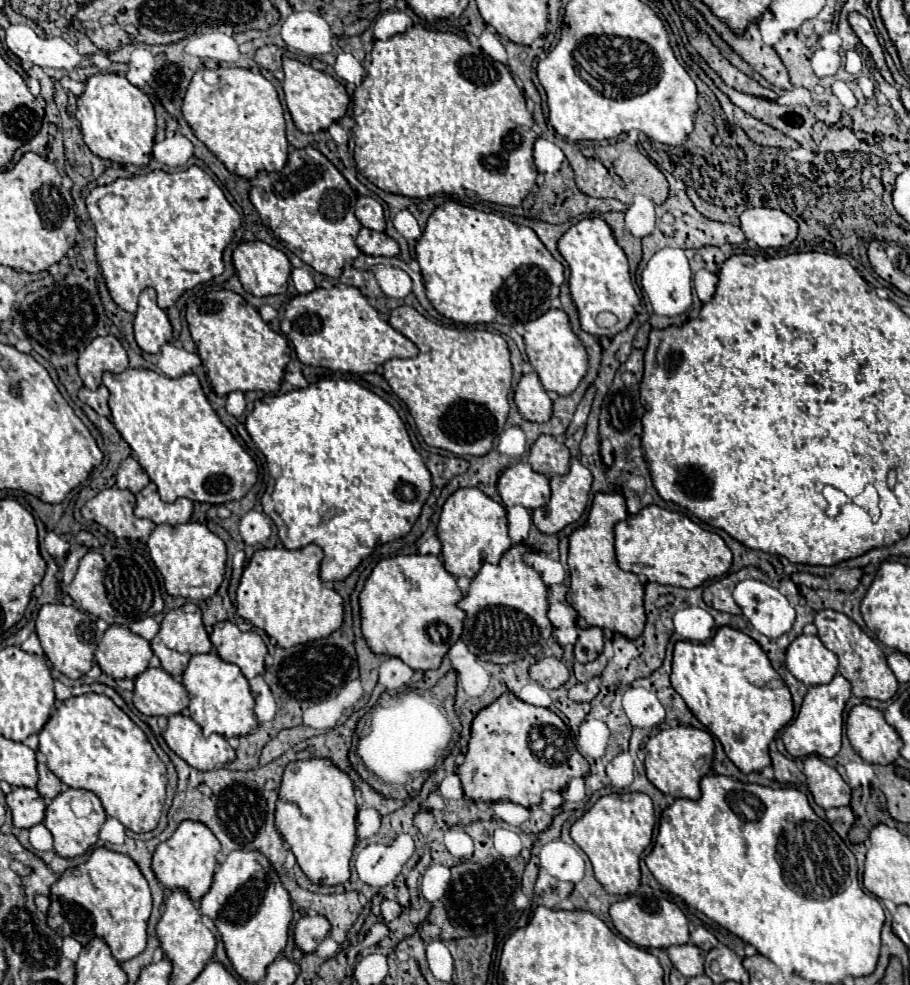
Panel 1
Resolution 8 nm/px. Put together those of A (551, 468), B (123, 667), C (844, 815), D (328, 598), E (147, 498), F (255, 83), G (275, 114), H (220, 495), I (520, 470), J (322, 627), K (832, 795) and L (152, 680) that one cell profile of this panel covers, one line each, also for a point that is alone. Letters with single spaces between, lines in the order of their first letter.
A
B
C
D J
E
F G
H
I
K
L

